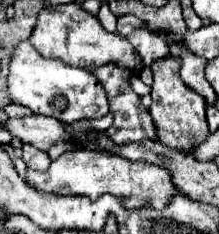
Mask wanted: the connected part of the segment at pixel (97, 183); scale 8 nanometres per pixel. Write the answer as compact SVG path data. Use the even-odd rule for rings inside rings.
M68 151L60 159L52 161L46 173L28 169L26 177L36 189L54 195L82 195L94 201L110 193L122 199L122 205L126 209L142 209L146 205L164 209L170 205L170 199L180 193L172 183L170 171L166 171L164 167L146 161L128 161L118 155L106 155L100 151Z

